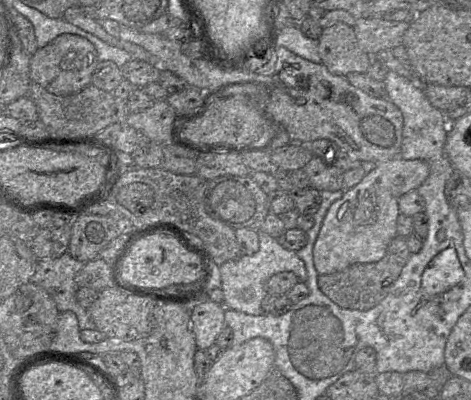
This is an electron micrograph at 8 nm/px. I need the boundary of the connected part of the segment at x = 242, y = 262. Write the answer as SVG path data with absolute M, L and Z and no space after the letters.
M260 229L257 232L259 237L259 250L255 254L242 255L220 266L224 307L254 316L263 314L262 301L268 295L266 283L273 275L289 271L294 273L300 282L306 282L307 279L305 264L297 255L297 251L285 249L281 246L278 239L271 237Z

